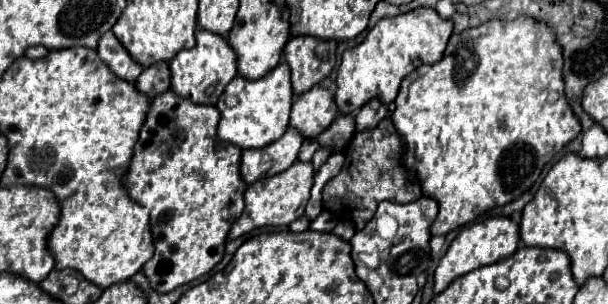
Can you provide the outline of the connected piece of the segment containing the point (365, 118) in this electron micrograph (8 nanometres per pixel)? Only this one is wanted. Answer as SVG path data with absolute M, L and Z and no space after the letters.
M369 100L359 112L357 112L357 132L361 130L373 130L383 118L389 118L393 114L395 106L391 104L383 104L381 100Z

